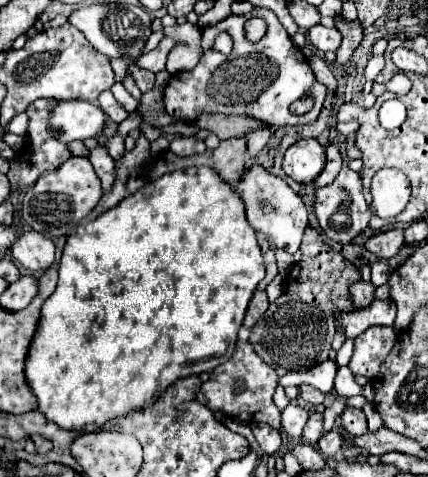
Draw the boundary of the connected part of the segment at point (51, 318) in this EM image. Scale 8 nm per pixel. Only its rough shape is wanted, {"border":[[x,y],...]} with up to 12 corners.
{"border":[[212,167],[80,225],[26,379],[62,429],[226,361],[264,279]]}

